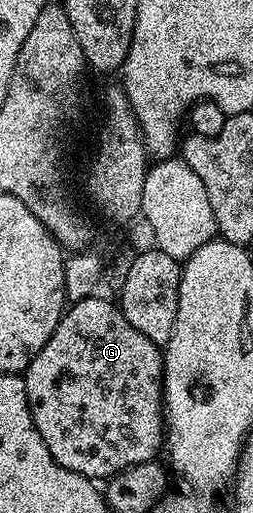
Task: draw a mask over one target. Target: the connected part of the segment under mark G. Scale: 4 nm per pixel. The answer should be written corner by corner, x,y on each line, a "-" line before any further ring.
102,295
85,297
73,302
63,312
60,323
56,331
44,343
40,352
36,353
30,360
30,365
24,370
24,380
26,382
26,398
30,404
30,414
36,423
36,431
40,431
40,439
44,439
44,447
52,451
52,459
60,463
60,467
68,467
68,471
76,471
80,475
91,479
109,479
115,477
120,471
124,471
133,465
139,465
145,461
153,461
159,455
164,445
164,406
162,403
162,374
164,372
163,350
148,335
140,335
128,319
124,319
121,308
110,301
105,301

